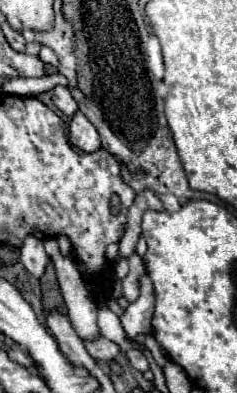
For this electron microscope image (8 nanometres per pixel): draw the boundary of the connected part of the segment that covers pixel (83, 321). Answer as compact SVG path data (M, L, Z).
M45 237L43 239L45 251L51 257L55 271L57 271L57 281L59 281L59 289L63 293L67 311L69 311L69 319L73 323L73 329L77 331L77 335L81 339L93 339L99 335L97 329L97 305L93 301L93 297L89 295L85 281L81 277L81 273L77 271L75 263L71 257L61 257L59 249L57 249L57 241L53 237Z

